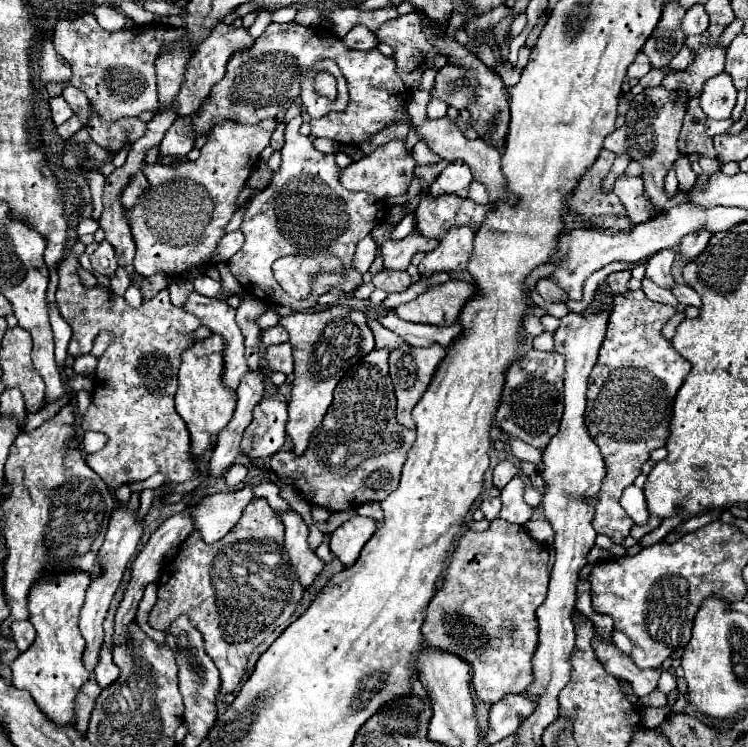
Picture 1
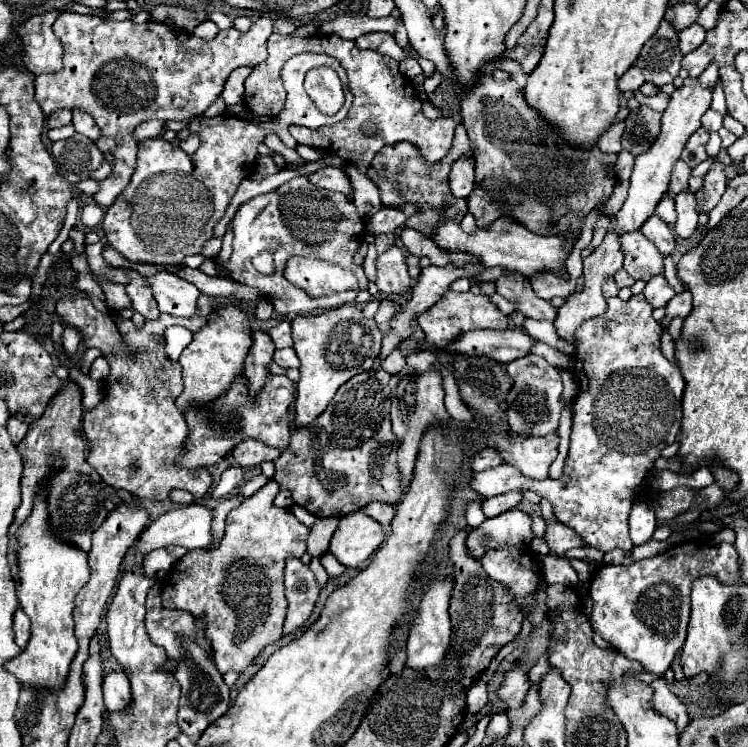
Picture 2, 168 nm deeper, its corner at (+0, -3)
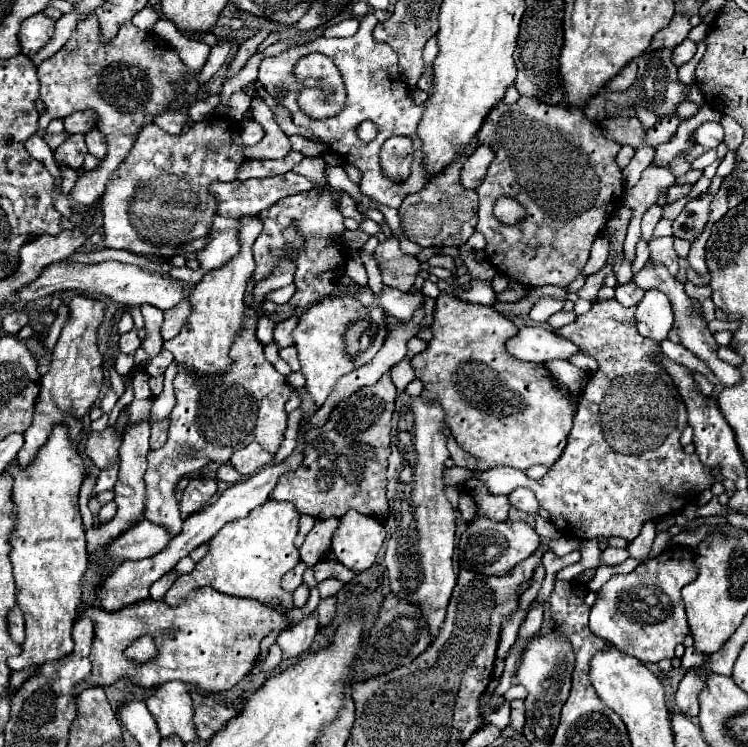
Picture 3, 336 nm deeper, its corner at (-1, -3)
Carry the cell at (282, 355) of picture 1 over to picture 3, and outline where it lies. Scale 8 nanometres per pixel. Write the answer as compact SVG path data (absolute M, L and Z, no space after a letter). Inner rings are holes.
M291 345L291 347L285 347L285 349L279 349L279 357L289 363L291 371L299 371L299 357L297 357L297 349Z

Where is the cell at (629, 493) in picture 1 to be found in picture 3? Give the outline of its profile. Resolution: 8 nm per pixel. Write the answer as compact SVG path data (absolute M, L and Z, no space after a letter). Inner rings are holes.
M649 521L641 527L641 533L631 541L631 545L627 547L629 555L633 559L639 559L639 561L645 561L649 551L651 551L651 545L653 545L653 539L655 539L655 521Z

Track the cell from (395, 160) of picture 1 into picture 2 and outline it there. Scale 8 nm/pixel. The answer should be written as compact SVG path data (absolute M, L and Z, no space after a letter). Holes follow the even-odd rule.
M322 167L314 173L308 175L308 181L316 187L322 187L322 189L328 189L328 191L340 191L344 195L350 195L352 193L352 185L350 185L350 179L348 175L344 173L344 169L340 167Z

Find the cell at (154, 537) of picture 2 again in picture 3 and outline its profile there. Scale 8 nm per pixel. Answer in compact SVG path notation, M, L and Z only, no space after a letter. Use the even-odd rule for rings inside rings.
M143 519L129 531L125 531L119 539L109 543L105 553L117 559L137 561L157 555L171 543L171 539L173 535L163 525L149 523L147 519Z

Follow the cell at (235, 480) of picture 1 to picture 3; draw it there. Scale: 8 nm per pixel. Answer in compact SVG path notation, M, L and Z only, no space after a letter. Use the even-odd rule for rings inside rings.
M221 465L221 469L217 471L217 479L233 485L233 483L241 481L241 473L235 467L231 467L231 465Z

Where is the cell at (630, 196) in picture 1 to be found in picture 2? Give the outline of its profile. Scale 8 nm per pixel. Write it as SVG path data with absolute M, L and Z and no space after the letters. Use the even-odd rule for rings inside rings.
M652 215L652 219L648 219L640 231L642 231L642 235L644 235L648 241L652 241L652 243L658 247L658 251L660 251L664 257L674 251L674 241L676 241L676 237L674 237L672 229L670 229L660 217Z

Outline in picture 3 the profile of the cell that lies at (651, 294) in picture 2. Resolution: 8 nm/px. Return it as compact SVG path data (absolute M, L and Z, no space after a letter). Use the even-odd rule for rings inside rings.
M657 289L645 291L645 297L637 305L637 329L641 335L655 341L663 341L673 325L673 309L665 293Z

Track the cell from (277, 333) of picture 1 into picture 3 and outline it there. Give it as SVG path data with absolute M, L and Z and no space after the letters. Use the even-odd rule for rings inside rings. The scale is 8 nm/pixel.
M289 317L289 319L285 319L285 321L281 321L281 323L275 325L273 333L275 333L275 343L279 345L279 349L293 345L291 331L295 329L295 325L297 325L297 317Z

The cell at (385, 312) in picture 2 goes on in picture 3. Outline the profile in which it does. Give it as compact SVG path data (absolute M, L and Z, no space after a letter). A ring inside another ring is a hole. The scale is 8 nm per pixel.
M360 253L368 276L368 286L374 293L380 293L383 287L381 271L373 254Z

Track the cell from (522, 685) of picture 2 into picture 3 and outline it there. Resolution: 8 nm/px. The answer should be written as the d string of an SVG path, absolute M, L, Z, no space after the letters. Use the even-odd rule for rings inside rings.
M523 699L511 701L511 723L517 731L523 731L523 725L525 725L525 701Z

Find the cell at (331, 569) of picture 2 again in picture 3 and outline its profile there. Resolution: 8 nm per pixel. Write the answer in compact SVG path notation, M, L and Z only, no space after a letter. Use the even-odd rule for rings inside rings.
M327 559L327 561L321 561L321 565L315 565L315 579L317 581L325 581L325 579L339 579L343 583L351 581L355 577L355 573L351 569L345 569L339 561L335 559Z

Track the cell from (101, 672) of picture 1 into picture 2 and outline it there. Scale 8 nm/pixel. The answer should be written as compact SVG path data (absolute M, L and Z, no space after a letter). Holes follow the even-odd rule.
M108 673L104 677L104 705L108 711L124 711L132 703L130 681L124 673Z

